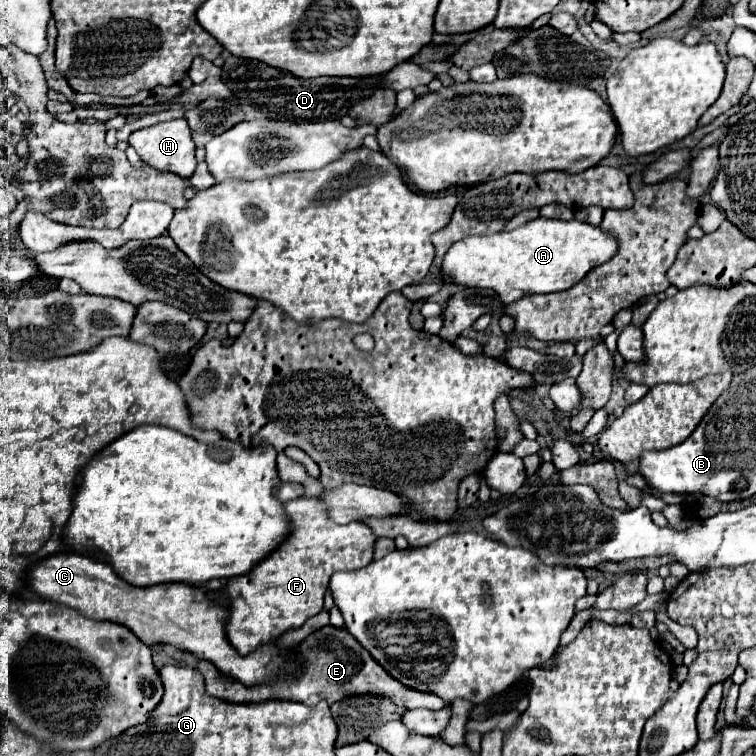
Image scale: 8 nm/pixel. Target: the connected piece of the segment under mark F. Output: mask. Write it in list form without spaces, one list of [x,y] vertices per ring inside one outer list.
[[[297,498],[283,502],[283,510],[289,518],[291,530],[285,540],[257,566],[253,566],[247,574],[231,578],[221,592],[229,598],[229,618],[225,622],[225,632],[231,646],[241,654],[249,654],[259,646],[279,638],[287,630],[295,630],[305,624],[307,618],[315,616],[323,608],[323,594],[329,586],[331,574],[339,570],[359,570],[373,560],[373,544],[377,536],[363,524],[363,522],[349,522],[349,524],[335,524],[319,498]]]

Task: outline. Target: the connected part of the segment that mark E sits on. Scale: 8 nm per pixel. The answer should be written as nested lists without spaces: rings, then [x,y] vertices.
[[[323,626],[315,632],[311,632],[303,642],[291,646],[287,650],[287,656],[291,662],[297,664],[299,672],[289,676],[289,674],[281,674],[277,680],[267,682],[267,684],[255,684],[251,688],[243,686],[241,682],[227,678],[225,674],[221,674],[211,662],[207,660],[199,660],[197,668],[205,678],[205,690],[211,696],[217,696],[221,700],[227,702],[265,702],[265,700],[293,700],[293,702],[303,702],[307,706],[315,706],[321,700],[335,704],[347,696],[357,696],[357,694],[373,694],[373,696],[383,696],[389,698],[391,702],[395,702],[397,706],[403,708],[427,708],[427,710],[441,710],[443,706],[451,706],[451,702],[437,698],[437,694],[421,694],[419,690],[411,690],[407,686],[403,686],[399,680],[391,678],[391,674],[387,674],[383,670],[383,666],[379,666],[375,662],[375,658],[371,658],[371,654],[347,632],[347,628],[335,628],[335,626]]]

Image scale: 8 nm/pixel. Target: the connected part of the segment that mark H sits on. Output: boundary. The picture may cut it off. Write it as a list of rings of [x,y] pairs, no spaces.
[[[169,120],[169,122],[159,122],[149,128],[141,128],[129,136],[129,144],[137,150],[139,158],[147,162],[149,166],[165,172],[179,174],[183,178],[189,178],[191,172],[195,172],[195,146],[191,140],[191,130],[187,126],[187,120]]]

